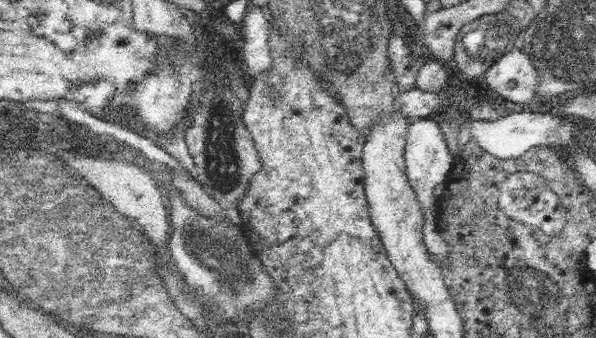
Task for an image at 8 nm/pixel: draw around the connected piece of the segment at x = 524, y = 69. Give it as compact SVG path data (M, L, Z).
M513 47L496 61L485 73L482 83L495 89L503 102L512 101L529 106L541 103L536 95L538 75L527 52Z

